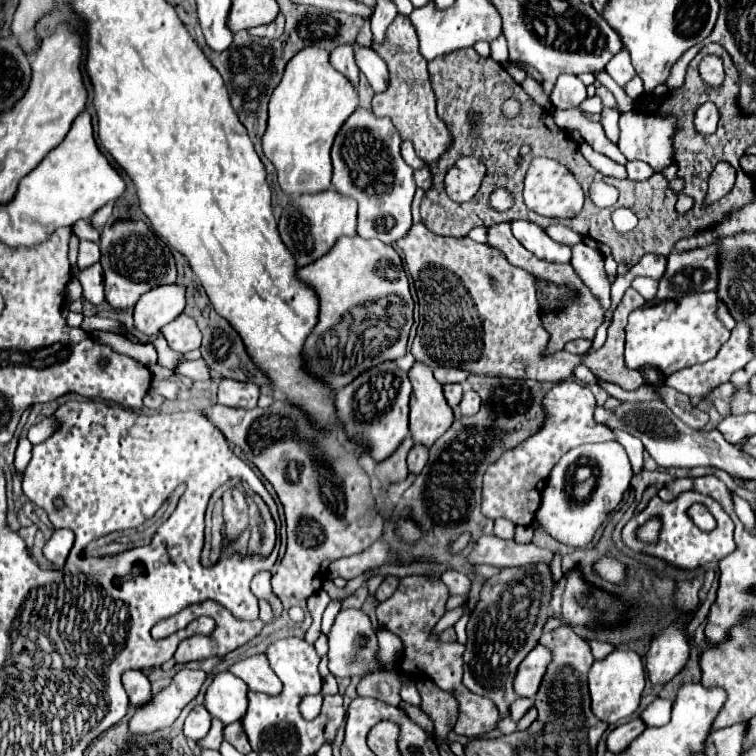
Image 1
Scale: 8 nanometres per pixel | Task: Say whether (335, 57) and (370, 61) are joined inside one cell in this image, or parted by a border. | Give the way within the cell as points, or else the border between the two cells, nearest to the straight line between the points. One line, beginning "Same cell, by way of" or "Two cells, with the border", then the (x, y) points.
Two cells, with the border (353, 43), (353, 49), (355, 51), (355, 61), (361, 73)

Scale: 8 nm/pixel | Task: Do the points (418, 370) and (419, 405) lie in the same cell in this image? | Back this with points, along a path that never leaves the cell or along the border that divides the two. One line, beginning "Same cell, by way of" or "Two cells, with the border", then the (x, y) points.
Same cell, by way of (422, 388)

